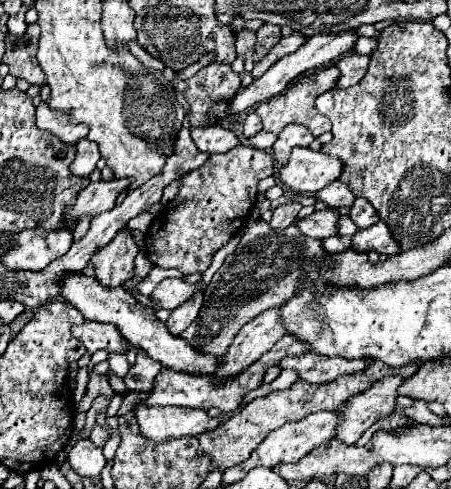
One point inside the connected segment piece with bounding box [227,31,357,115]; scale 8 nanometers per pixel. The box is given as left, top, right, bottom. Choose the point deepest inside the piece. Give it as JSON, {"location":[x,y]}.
{"location":[319,50]}

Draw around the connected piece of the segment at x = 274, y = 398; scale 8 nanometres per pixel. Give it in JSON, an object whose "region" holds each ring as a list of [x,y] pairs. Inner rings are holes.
{"region":[[[371,361],[363,371],[351,373],[351,375],[343,375],[343,377],[331,381],[331,383],[313,385],[313,383],[307,383],[307,381],[303,381],[303,379],[297,379],[289,389],[273,391],[273,393],[269,393],[269,395],[265,395],[265,397],[253,399],[253,401],[247,403],[241,411],[237,411],[231,419],[227,419],[223,425],[219,425],[219,429],[215,429],[215,431],[211,431],[211,433],[201,433],[201,435],[199,435],[199,453],[209,453],[209,455],[213,457],[211,469],[215,469],[215,467],[229,469],[229,467],[233,467],[233,465],[243,463],[243,461],[249,457],[249,453],[251,453],[271,431],[279,429],[281,425],[285,425],[285,423],[289,423],[289,421],[299,421],[299,419],[303,419],[303,417],[307,417],[307,415],[311,415],[311,413],[315,413],[315,411],[337,411],[341,403],[345,403],[349,397],[353,397],[353,395],[357,395],[357,393],[363,393],[363,389],[367,389],[373,381],[377,381],[377,379],[381,379],[381,377],[385,377],[385,375],[399,375],[399,377],[405,379],[405,377],[411,377],[411,375],[417,371],[417,367],[419,367],[417,361],[407,363],[407,365],[403,365],[403,367],[387,367],[387,365],[383,365],[381,361]]]}

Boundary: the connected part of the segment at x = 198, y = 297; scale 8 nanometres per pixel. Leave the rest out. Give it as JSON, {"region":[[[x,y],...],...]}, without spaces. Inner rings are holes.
{"region":[[[197,291],[183,305],[173,309],[173,313],[167,321],[167,327],[171,327],[171,333],[181,333],[187,325],[191,325],[191,321],[197,317],[201,305],[203,305],[203,291]]]}

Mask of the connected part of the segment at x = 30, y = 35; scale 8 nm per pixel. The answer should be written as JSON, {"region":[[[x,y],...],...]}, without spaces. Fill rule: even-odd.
{"region":[[[31,23],[27,27],[27,33],[21,39],[11,39],[15,35],[7,35],[5,39],[5,55],[3,63],[9,65],[9,73],[21,79],[27,79],[31,85],[43,85],[43,69],[39,67],[35,53],[37,53],[37,41],[39,41],[39,25]]]}

